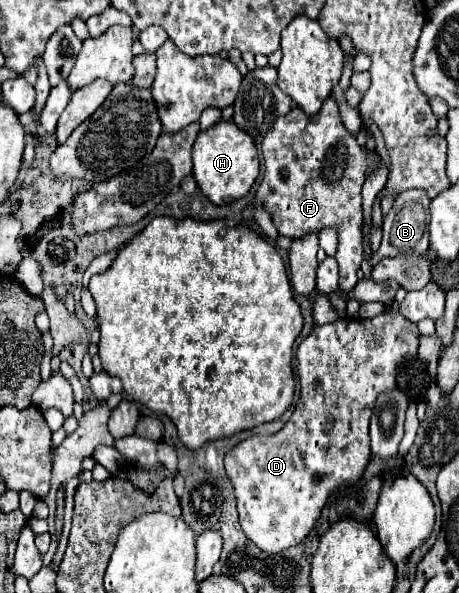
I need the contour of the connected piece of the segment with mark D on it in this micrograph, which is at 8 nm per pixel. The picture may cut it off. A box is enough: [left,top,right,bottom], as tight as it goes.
[225,312,417,554]

